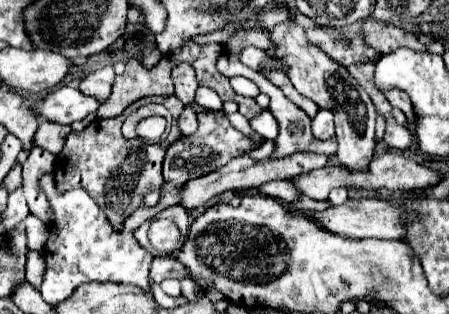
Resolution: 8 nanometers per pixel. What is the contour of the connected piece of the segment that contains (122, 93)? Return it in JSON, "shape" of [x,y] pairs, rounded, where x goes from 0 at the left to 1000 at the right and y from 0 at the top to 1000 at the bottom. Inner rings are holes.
{"shape":[[[394,169],[363,175],[336,220],[310,207],[310,188],[287,188],[278,207],[278,232],[256,245],[243,315],[218,344],[216,376],[261,373],[314,309],[388,299],[381,223],[396,201],[396,188]]]}

